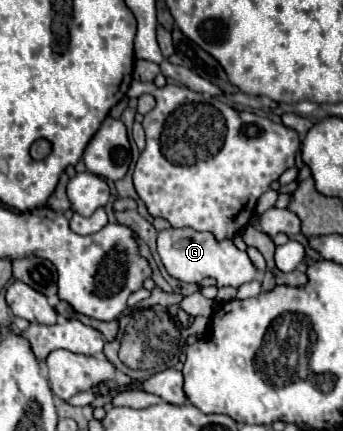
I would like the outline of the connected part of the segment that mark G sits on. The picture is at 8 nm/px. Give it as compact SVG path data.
M168 228L158 234L158 254L168 274L180 282L202 282L204 278L216 278L216 286L242 286L258 276L254 264L246 252L240 252L230 240L216 242L210 232L194 232L192 228Z

